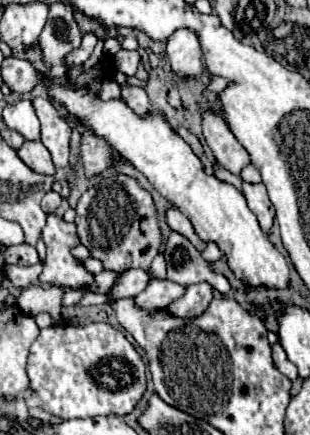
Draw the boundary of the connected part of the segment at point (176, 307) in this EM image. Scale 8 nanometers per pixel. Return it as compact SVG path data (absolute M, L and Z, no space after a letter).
M197 283L187 285L185 293L181 295L181 301L173 301L173 305L167 305L165 311L173 313L173 317L185 317L193 319L199 317L213 299L213 287L209 283Z

